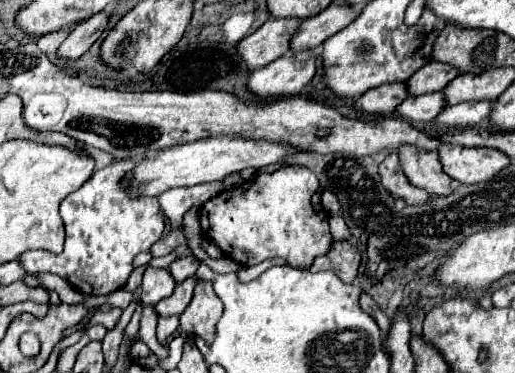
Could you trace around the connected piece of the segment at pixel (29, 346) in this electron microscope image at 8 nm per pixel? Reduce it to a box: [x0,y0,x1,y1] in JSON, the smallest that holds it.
[21,335,39,355]

